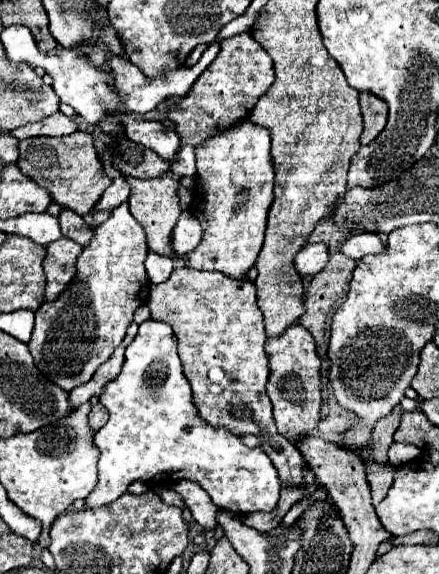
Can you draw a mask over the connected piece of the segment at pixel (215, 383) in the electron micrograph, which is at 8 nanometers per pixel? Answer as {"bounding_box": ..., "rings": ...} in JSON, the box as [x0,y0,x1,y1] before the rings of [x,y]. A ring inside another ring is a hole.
{"bounding_box":[149,267,319,499],"rings":[[[181,267],[171,273],[171,277],[165,283],[151,285],[149,291],[149,301],[151,317],[157,321],[167,321],[179,339],[179,357],[183,361],[183,371],[185,377],[191,383],[193,389],[193,405],[203,421],[207,421],[213,427],[225,427],[233,435],[255,435],[263,443],[261,449],[267,453],[267,457],[273,461],[279,479],[287,487],[303,487],[305,499],[309,499],[317,489],[319,483],[309,483],[305,481],[303,469],[307,467],[305,457],[301,451],[281,437],[275,429],[273,415],[271,415],[271,401],[267,397],[265,385],[269,377],[269,365],[267,365],[267,355],[265,355],[265,327],[263,327],[263,315],[261,309],[257,307],[257,297],[255,297],[255,285],[251,281],[235,281],[223,273],[217,271],[197,271],[191,267]]]}

